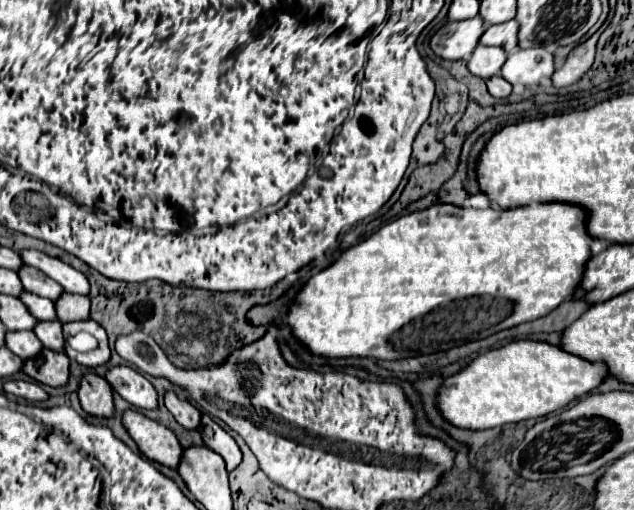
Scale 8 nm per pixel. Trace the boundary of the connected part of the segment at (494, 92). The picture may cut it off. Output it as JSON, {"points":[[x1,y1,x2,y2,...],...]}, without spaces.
{"points":[[500,75,486,79,486,85,488,85,490,95,496,97,496,99,504,99,504,97,508,97,512,93,512,85,506,79,502,79]]}

